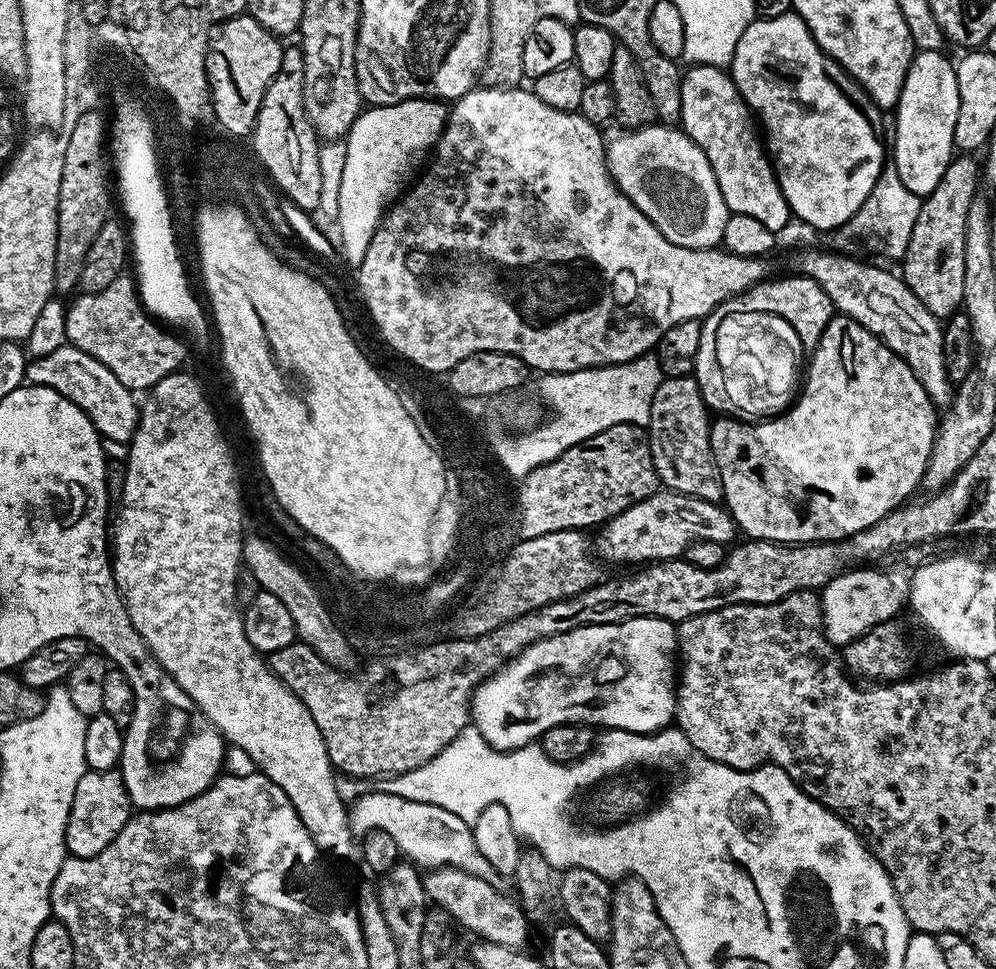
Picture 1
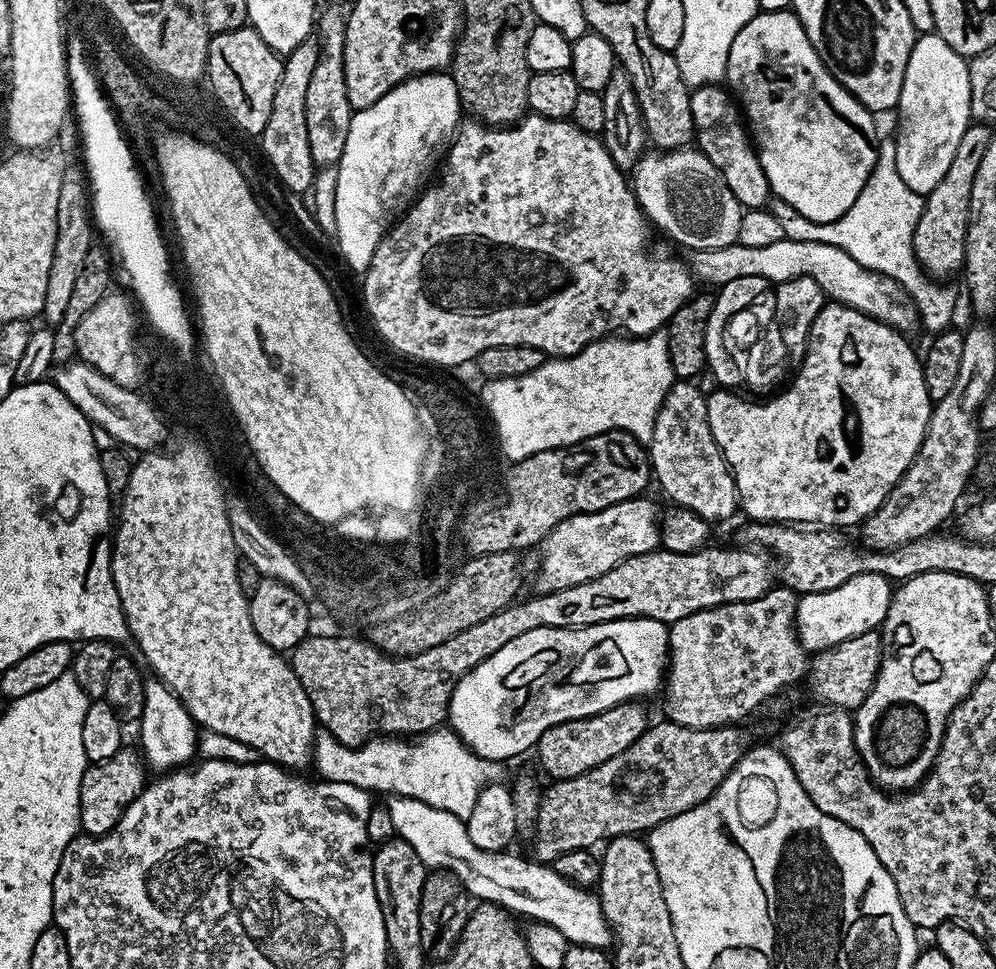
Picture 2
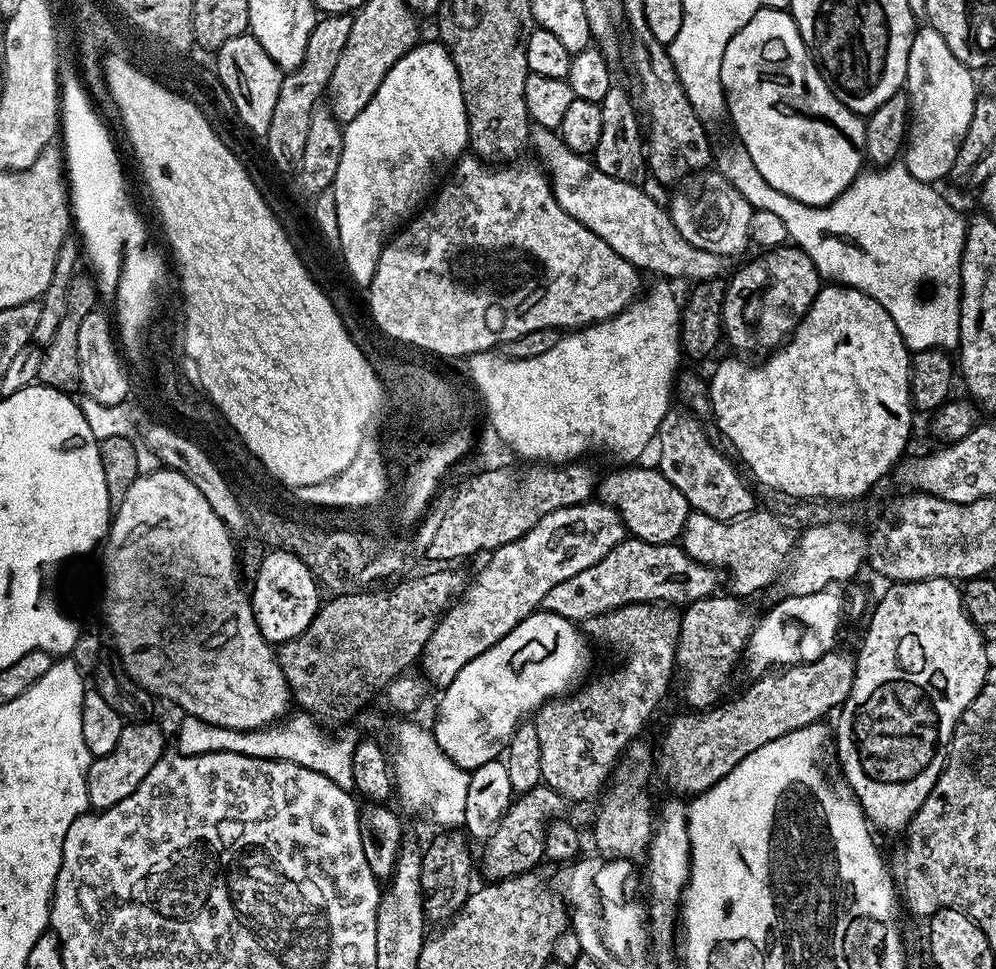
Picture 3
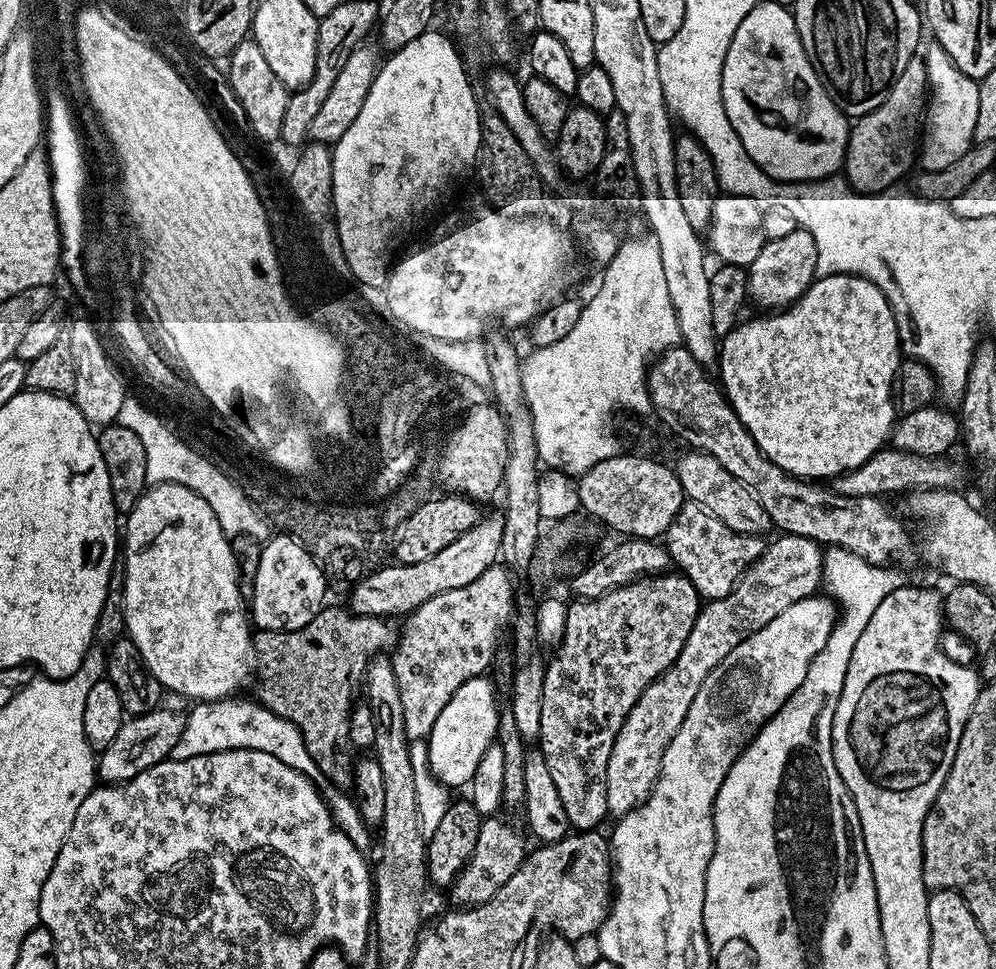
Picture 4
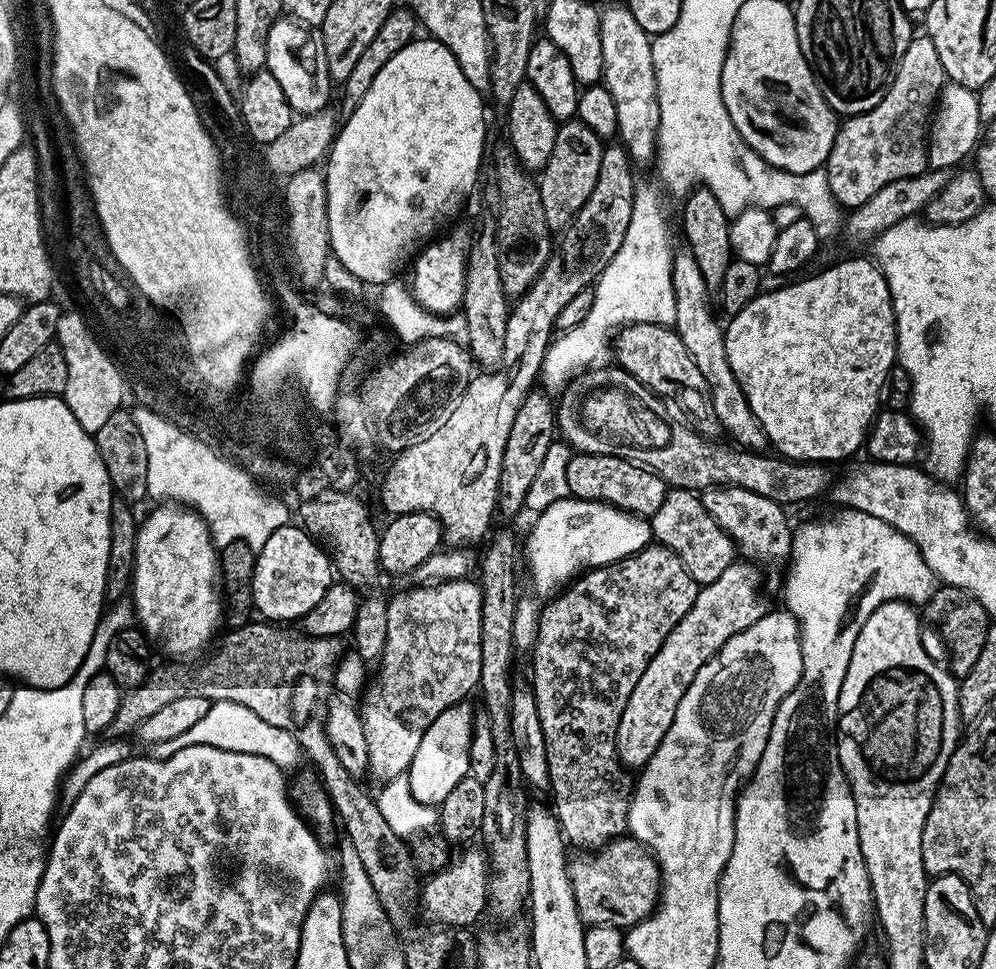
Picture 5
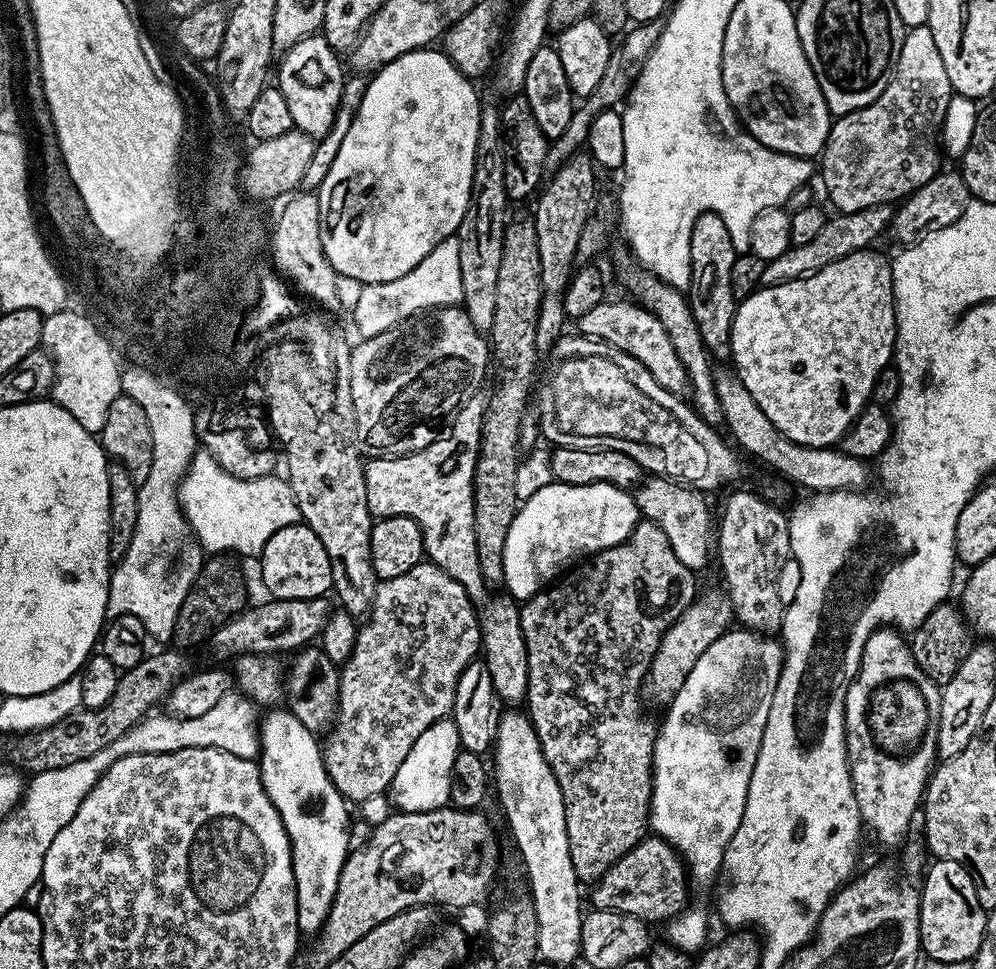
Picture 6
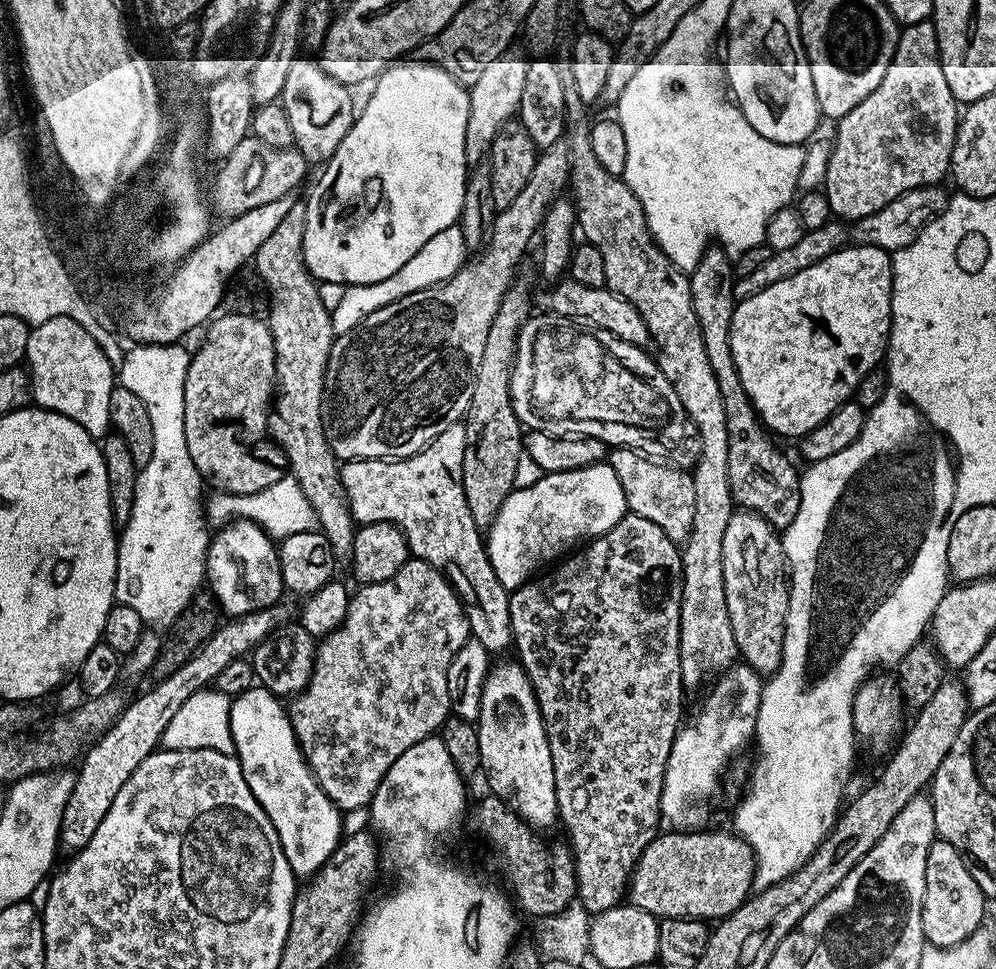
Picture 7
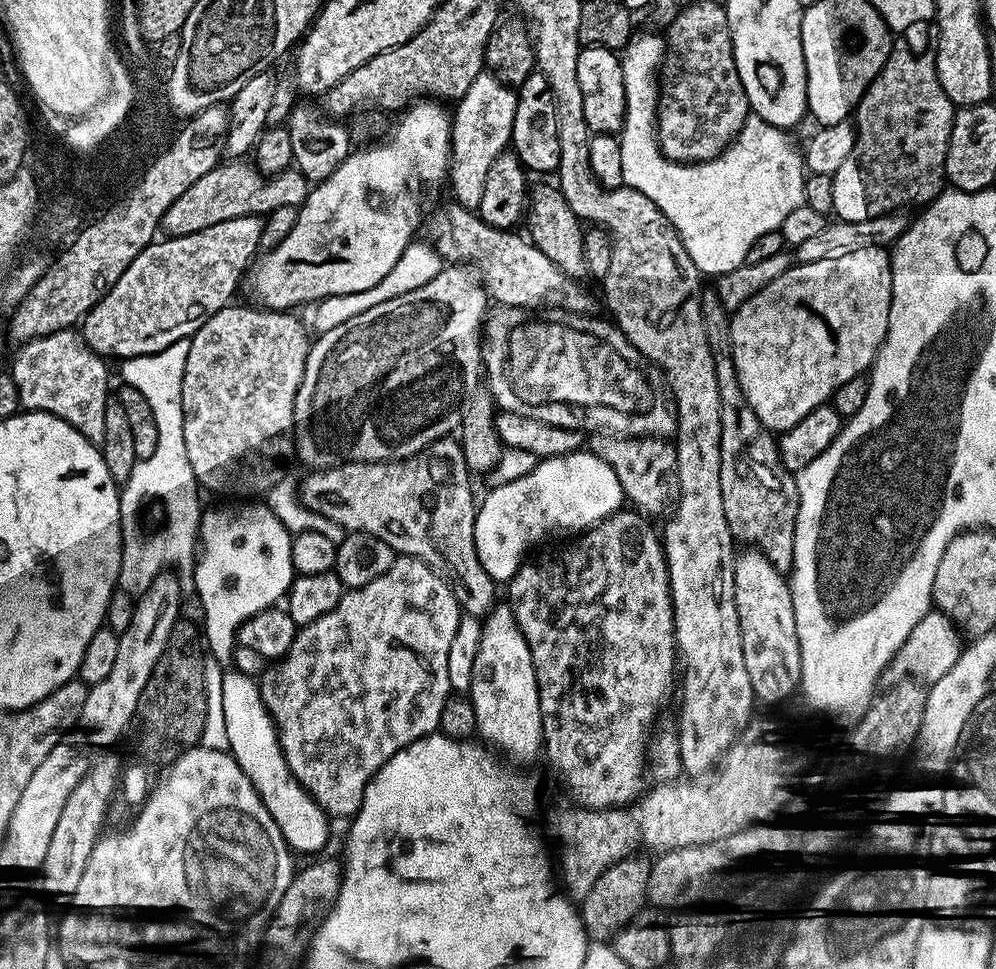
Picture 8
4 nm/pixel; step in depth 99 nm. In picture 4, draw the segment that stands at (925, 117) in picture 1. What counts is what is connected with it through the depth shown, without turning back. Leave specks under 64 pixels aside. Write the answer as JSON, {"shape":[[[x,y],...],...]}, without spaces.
{"shape":[[[929,43],[928,53],[922,56],[928,75],[930,99],[926,104],[926,123],[922,128],[922,143],[918,148],[918,164],[923,171],[943,170],[962,158],[973,144],[974,122],[978,122],[979,83],[972,80],[954,62],[938,43]]]}

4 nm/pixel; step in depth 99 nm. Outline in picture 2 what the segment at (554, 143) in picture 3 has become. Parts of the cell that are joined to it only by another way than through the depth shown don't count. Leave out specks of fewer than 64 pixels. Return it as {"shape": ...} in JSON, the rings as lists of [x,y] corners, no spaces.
{"shape":[[[788,237],[767,246],[752,247],[735,243],[718,248],[693,249],[687,255],[686,262],[699,283],[712,284],[714,288],[744,277],[769,280],[775,285],[793,280],[794,277],[810,277],[815,279],[825,297],[833,303],[848,305],[897,331],[908,332],[919,321],[916,304],[904,292],[904,288],[893,279],[870,271],[855,262],[840,247],[830,246],[829,243],[806,242]]]}

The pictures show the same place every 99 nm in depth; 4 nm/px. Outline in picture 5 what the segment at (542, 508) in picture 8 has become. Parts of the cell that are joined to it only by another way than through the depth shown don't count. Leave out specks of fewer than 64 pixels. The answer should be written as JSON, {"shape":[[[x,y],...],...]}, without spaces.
{"shape":[[[567,498],[554,501],[535,517],[522,552],[528,555],[531,591],[540,598],[555,598],[582,570],[618,562],[653,543],[651,523],[617,505],[599,500]]]}

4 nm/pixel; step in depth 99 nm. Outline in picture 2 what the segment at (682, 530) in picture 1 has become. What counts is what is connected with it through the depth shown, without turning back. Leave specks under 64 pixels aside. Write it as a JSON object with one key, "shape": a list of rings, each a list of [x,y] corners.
{"shape":[[[644,499],[623,500],[614,506],[606,506],[606,510],[583,512],[558,522],[558,526],[554,526],[554,530],[550,530],[550,534],[544,537],[538,545],[538,552],[541,552],[544,557],[541,558],[540,569],[536,572],[535,591],[537,593],[553,592],[569,588],[614,570],[614,566],[618,566],[626,558],[634,558],[638,554],[657,551],[661,547],[661,521],[658,519],[658,512],[656,516],[655,506]]]}

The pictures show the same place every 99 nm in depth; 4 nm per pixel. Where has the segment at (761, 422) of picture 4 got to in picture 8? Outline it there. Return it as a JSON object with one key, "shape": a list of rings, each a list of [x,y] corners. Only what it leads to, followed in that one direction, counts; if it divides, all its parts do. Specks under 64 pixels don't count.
{"shape":[[[866,246],[866,250],[850,250],[850,254],[842,254],[838,258],[822,258],[822,262],[799,262],[793,263],[782,278],[774,278],[770,286],[758,290],[754,298],[750,298],[736,312],[731,313],[730,327],[732,329],[732,357],[734,366],[738,374],[738,382],[746,394],[746,402],[758,414],[758,418],[765,424],[773,434],[779,434],[790,430],[797,422],[802,422],[810,410],[818,406],[829,403],[832,395],[839,390],[843,384],[851,382],[855,376],[863,377],[872,367],[872,361],[875,360],[880,352],[881,346],[888,333],[888,323],[890,322],[890,306],[892,305],[892,257],[885,249]]]}

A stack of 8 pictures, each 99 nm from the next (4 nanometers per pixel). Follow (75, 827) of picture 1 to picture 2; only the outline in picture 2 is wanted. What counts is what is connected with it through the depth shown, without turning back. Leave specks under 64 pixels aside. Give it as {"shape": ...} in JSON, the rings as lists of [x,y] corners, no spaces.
{"shape":[[[128,746],[121,747],[114,758],[106,758],[101,764],[89,764],[82,774],[80,787],[80,827],[89,836],[101,836],[110,830],[122,818],[126,806],[138,798],[146,783],[146,765],[139,751],[131,752]]]}

